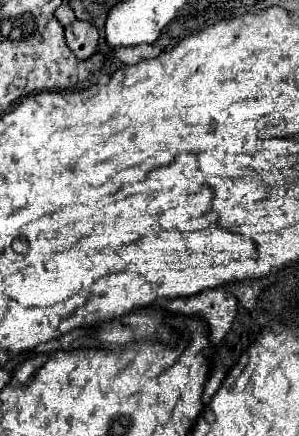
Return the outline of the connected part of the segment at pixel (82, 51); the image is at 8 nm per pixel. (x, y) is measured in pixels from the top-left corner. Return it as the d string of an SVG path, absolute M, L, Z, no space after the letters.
M75 21L69 27L65 27L65 39L69 49L79 59L87 59L97 51L99 31L89 21Z

